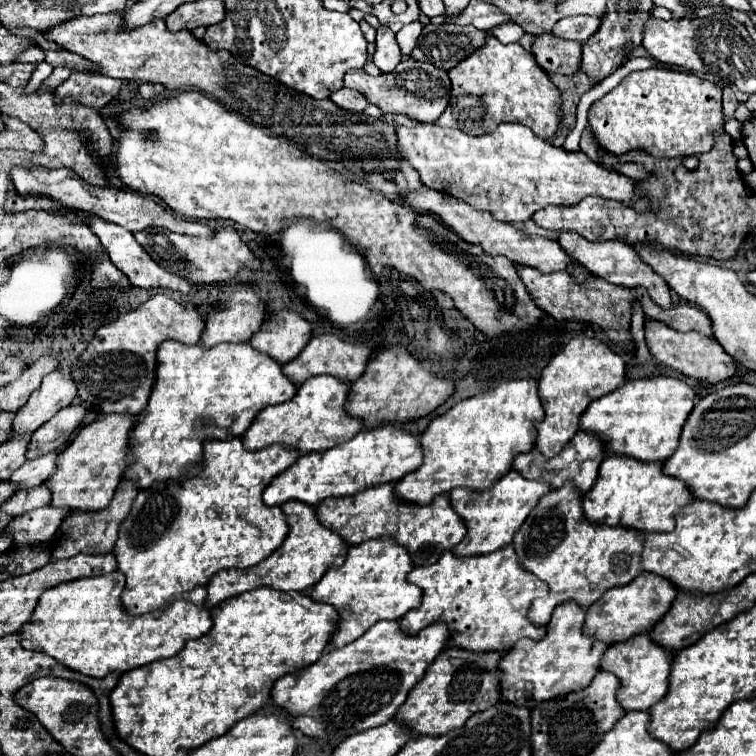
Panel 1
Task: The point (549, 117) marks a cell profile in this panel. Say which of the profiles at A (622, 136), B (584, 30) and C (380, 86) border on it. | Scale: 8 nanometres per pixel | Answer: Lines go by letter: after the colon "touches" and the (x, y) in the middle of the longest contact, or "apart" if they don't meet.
A: apart
B: apart
C: touches (449, 97)

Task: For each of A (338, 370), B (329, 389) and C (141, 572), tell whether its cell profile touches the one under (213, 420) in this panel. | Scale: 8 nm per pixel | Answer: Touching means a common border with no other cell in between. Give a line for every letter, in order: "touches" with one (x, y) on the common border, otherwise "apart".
A: touches (287, 377)
B: touches (268, 406)
C: touches (216, 438)

